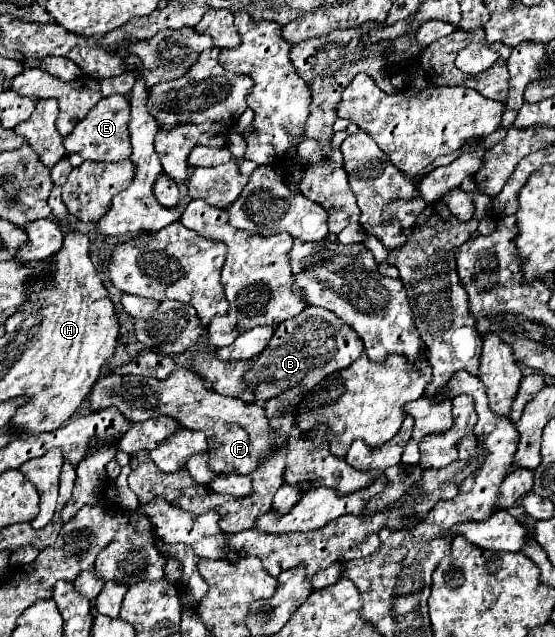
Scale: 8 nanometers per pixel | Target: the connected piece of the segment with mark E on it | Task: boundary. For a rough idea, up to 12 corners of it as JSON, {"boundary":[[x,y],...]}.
{"boundary":[[101,99],[63,139],[67,155],[127,159],[131,107]]}

